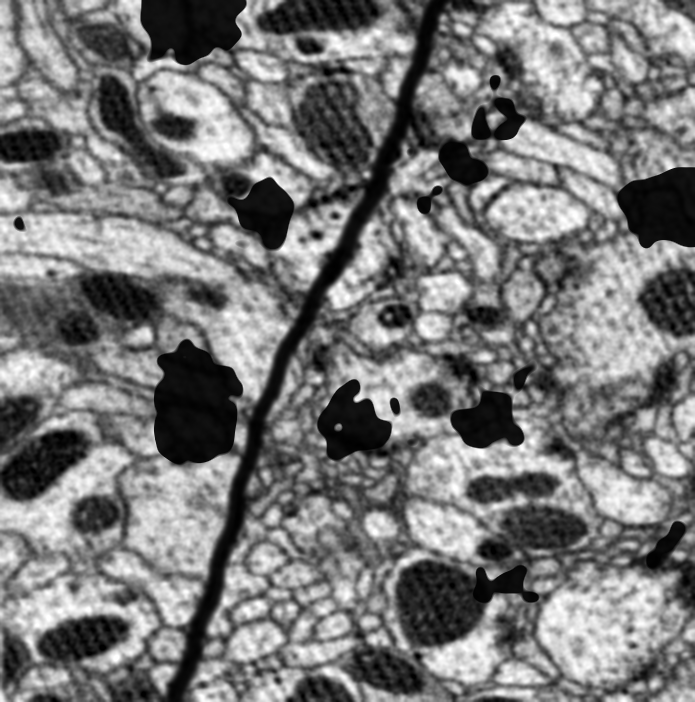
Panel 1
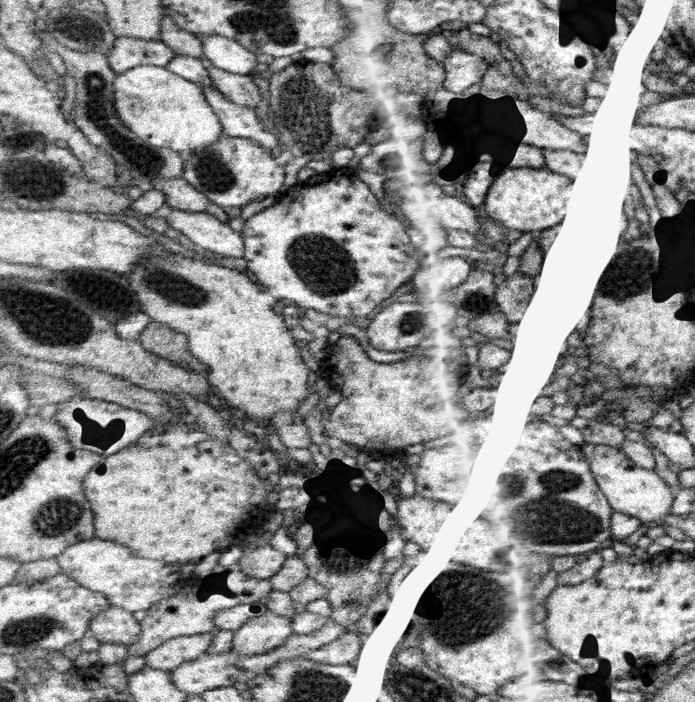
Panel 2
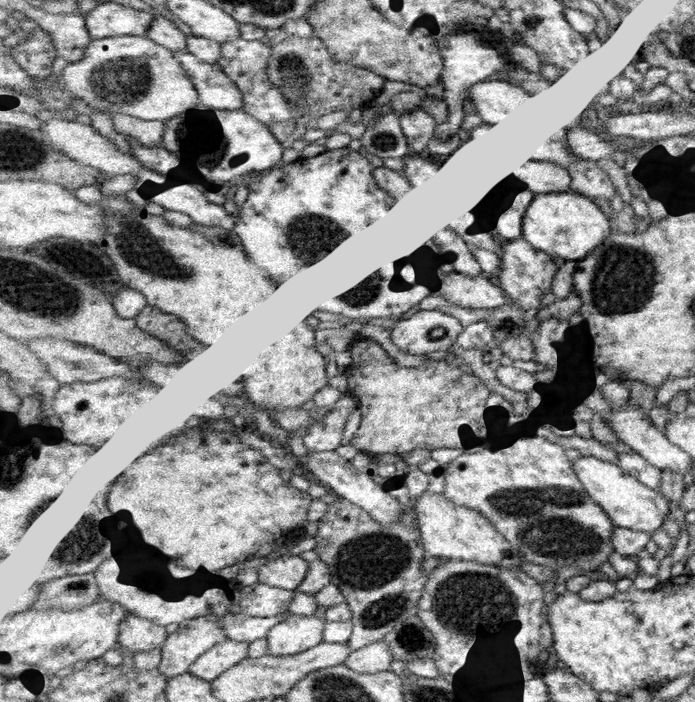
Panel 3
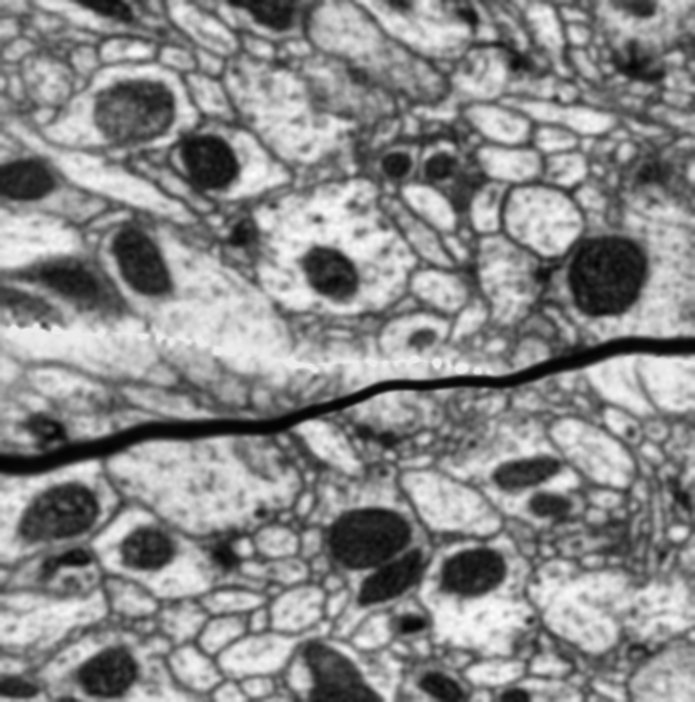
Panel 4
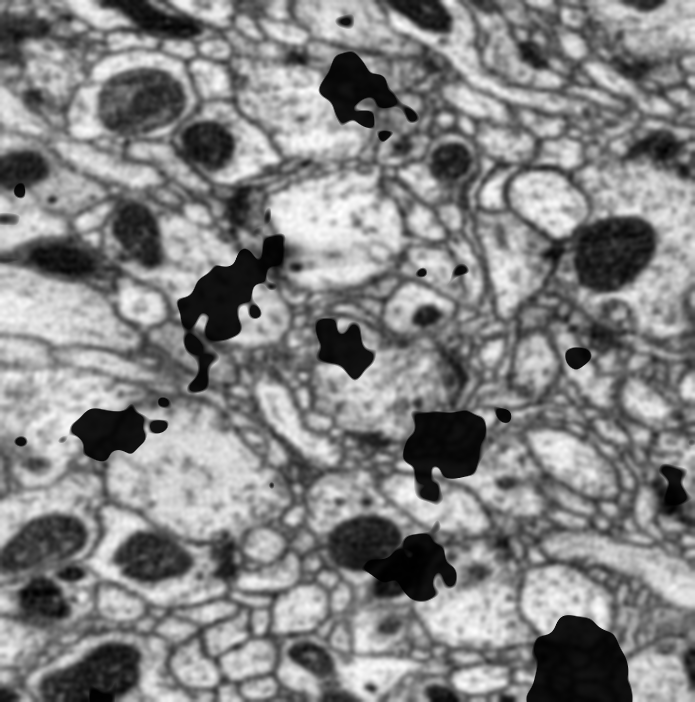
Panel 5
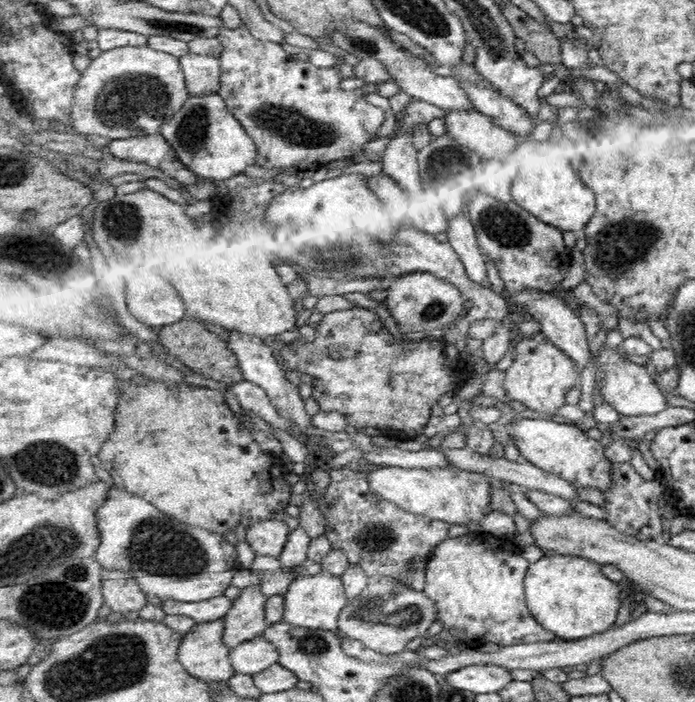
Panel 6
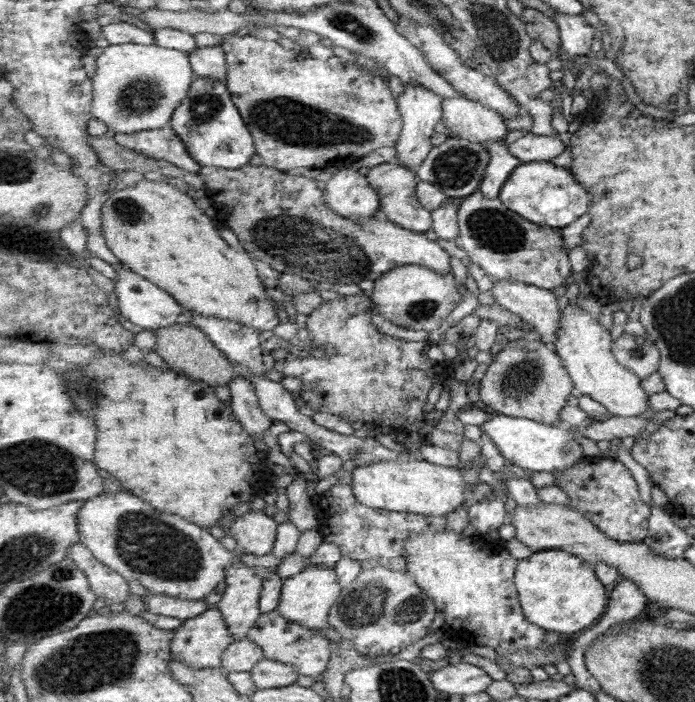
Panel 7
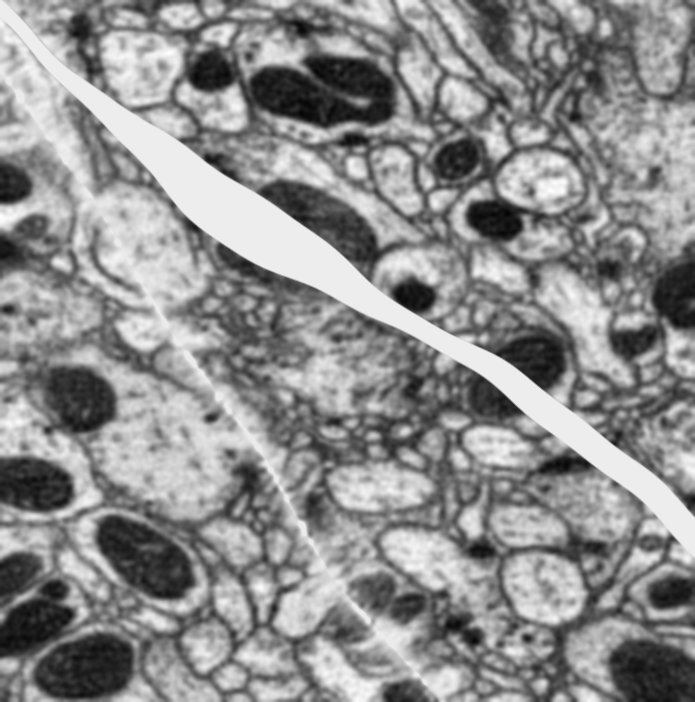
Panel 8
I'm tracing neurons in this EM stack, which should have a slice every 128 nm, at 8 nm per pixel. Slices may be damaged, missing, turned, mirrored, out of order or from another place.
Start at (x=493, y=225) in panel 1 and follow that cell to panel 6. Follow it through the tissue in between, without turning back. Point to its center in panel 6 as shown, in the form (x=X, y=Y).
(x=553, y=192)

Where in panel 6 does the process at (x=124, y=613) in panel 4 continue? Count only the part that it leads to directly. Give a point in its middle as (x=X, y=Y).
(x=123, y=594)

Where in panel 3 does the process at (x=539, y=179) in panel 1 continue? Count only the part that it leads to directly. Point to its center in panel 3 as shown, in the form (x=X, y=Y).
(x=540, y=177)

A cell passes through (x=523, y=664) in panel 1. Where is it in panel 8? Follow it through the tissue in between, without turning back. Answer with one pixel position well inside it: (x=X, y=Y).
(x=448, y=680)

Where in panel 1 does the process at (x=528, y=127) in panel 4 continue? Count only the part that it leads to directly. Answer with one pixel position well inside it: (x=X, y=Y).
(x=525, y=136)

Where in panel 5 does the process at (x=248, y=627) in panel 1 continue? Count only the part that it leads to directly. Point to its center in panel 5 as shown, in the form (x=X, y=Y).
(x=302, y=610)

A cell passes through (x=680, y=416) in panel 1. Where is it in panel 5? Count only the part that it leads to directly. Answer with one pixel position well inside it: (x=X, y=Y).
(x=645, y=404)

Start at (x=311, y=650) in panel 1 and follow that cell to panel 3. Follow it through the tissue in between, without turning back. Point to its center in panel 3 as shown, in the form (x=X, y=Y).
(x=375, y=658)

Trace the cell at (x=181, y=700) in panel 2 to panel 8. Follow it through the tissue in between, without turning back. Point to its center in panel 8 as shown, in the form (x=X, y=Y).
(x=209, y=643)

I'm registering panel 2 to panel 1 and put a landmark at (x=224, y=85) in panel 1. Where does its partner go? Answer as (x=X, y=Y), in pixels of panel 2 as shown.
(x=205, y=85)

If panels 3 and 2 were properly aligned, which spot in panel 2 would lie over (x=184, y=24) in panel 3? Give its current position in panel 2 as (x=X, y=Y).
(x=196, y=49)

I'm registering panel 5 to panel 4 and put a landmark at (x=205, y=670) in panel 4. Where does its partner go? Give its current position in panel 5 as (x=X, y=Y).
(x=199, y=678)

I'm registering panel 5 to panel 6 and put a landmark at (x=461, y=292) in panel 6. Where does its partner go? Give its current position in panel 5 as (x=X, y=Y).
(x=452, y=294)

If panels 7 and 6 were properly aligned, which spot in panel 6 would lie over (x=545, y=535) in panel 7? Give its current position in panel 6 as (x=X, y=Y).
(x=554, y=533)

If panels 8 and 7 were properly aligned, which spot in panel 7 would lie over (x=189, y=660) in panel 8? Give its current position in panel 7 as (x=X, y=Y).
(x=197, y=639)

